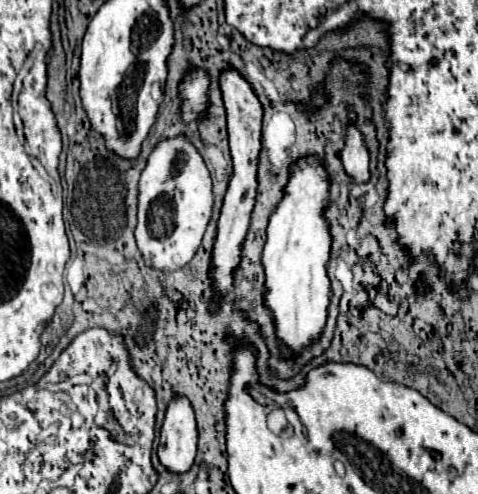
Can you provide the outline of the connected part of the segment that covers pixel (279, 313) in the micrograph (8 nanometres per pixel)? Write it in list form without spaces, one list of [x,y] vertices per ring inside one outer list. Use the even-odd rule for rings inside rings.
[[[308,156],[294,162],[290,180],[286,186],[286,194],[268,222],[268,230],[266,230],[268,238],[262,254],[262,264],[266,272],[266,306],[272,310],[276,318],[278,338],[282,342],[282,350],[286,356],[298,354],[304,346],[312,344],[320,336],[326,324],[326,314],[330,304],[330,280],[326,274],[326,264],[330,258],[332,240],[330,240],[328,224],[322,214],[328,204],[328,188],[330,188],[330,178],[326,168],[320,162],[320,156]]]

